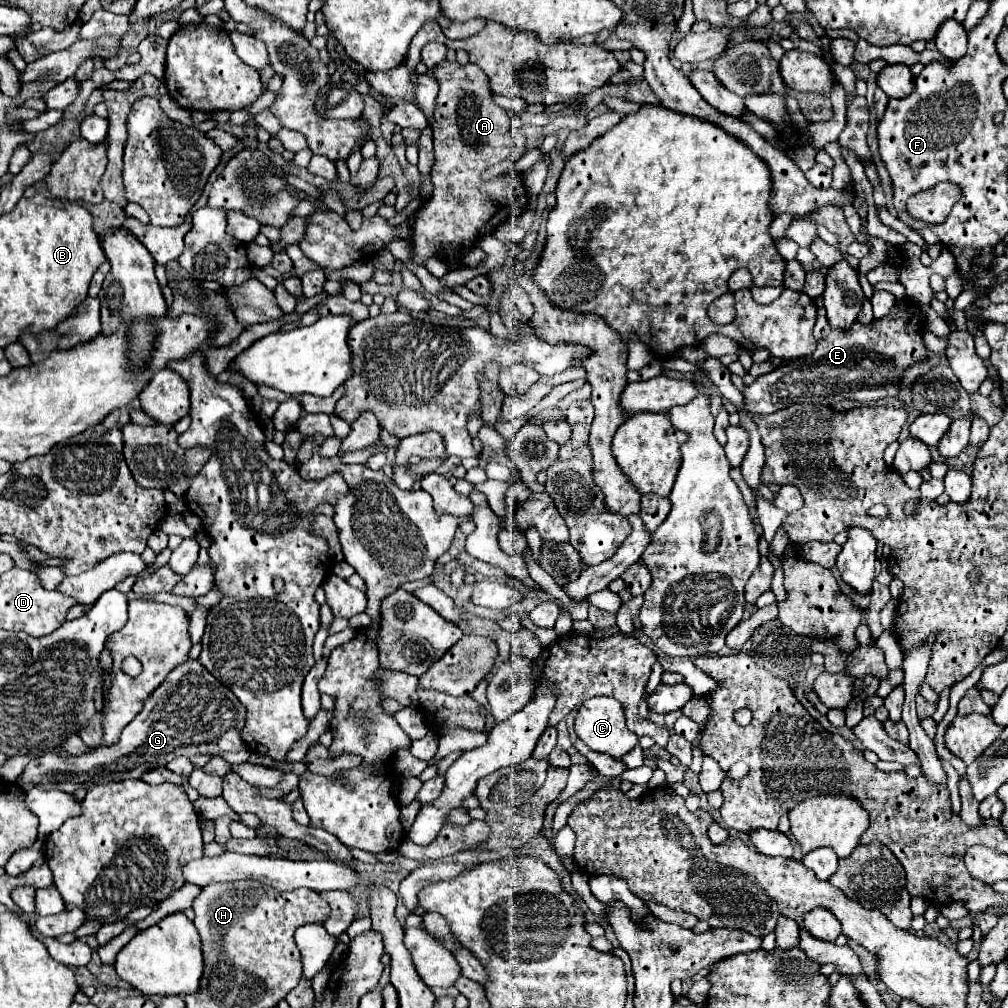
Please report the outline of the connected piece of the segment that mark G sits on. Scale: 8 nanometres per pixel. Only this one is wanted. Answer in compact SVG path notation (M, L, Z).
M187 659L165 677L165 683L161 683L153 695L149 695L137 717L123 729L117 743L81 755L69 755L65 749L45 753L29 761L21 781L41 789L75 793L79 787L91 789L91 785L111 783L111 779L141 779L149 769L165 767L171 759L181 755L193 757L197 753L211 753L221 755L233 765L247 763L251 751L239 735L243 725L245 707L237 697L197 659Z

